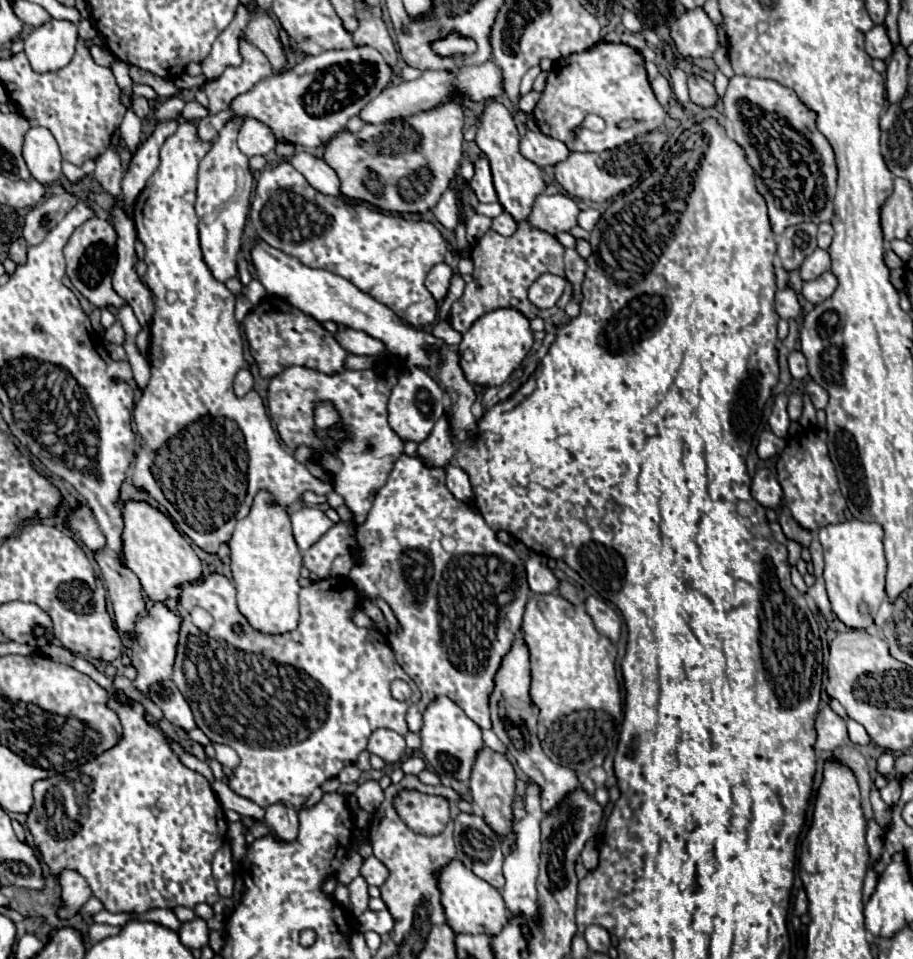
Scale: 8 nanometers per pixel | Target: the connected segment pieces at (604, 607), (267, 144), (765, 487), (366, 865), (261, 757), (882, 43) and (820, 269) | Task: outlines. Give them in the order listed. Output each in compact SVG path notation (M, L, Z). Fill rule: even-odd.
M588 596L588 600L586 600L586 612L590 614L596 630L602 636L610 638L612 642L618 640L618 636L620 636L620 618L618 618L618 614L604 600Z
M246 118L242 120L242 126L238 130L238 148L250 158L254 154L268 154L274 150L276 146L276 138L270 132L270 128L266 128L264 124L260 124L258 120Z
M770 468L756 472L752 480L752 496L766 508L778 508L782 500L782 488L776 480L776 474Z
M368 856L368 858L364 858L364 862L362 862L360 876L362 876L368 884L372 884L372 886L382 886L384 880L388 878L388 870L386 870L386 866L384 866L378 858Z
M212 574L202 582L186 586L178 604L182 626L172 680L190 704L196 726L212 742L226 744L240 756L240 764L234 768L230 778L230 788L238 796L256 802L260 808L268 808L276 802L302 808L314 788L322 786L330 778L336 778L344 766L358 760L358 754L366 750L368 738L374 730L388 728L406 736L406 710L410 704L420 700L416 684L396 664L384 634L370 628L358 628L352 622L352 614L360 608L362 598L348 578L324 578L312 582L300 590L298 600L300 624L294 632L280 636L260 634L246 622L236 608L234 582L222 574ZM194 606L212 614L214 624L208 632L200 632L190 622L190 610ZM236 624L242 628L242 634L232 630ZM396 678L410 684L410 700L398 702L392 698L390 682Z
M874 26L868 34L866 34L866 52L870 58L880 58L880 60L888 60L892 54L892 44L890 38L886 34L886 28Z
M816 248L806 260L804 260L804 264L802 264L802 268L800 268L800 276L802 276L802 280L814 280L814 278L818 278L820 274L824 274L824 272L828 272L830 270L830 254L826 252L826 250L822 250L822 248Z

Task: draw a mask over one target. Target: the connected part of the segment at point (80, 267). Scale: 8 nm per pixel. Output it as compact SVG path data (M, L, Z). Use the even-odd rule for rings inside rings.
M92 218L82 226L78 226L64 248L64 258L66 258L66 274L70 282L74 284L74 288L80 290L84 298L88 298L90 304L98 308L102 306L118 308L124 304L124 300L114 292L110 284L110 276L116 266L116 232L108 220Z

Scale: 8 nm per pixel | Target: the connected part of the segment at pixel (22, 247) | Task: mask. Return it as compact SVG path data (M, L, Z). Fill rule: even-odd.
M18 238L10 244L10 258L16 262L16 264L24 264L26 262L26 250L28 250L28 244L26 240Z

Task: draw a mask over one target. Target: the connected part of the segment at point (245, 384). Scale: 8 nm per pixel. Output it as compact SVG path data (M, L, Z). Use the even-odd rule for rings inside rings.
M242 368L242 370L238 372L238 376L236 376L236 382L234 382L234 392L236 392L236 396L244 396L246 392L250 392L250 390L252 390L252 384L254 384L254 380L252 380L250 370L248 370L248 368Z

